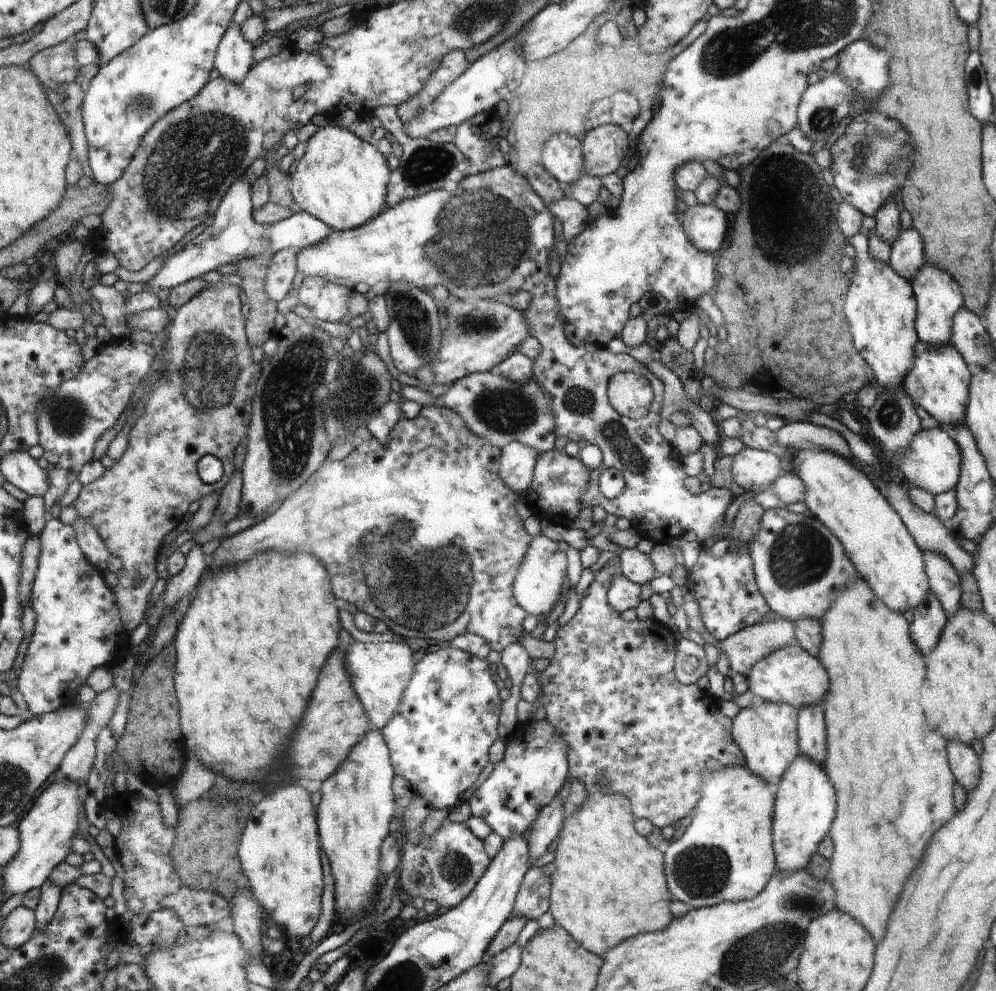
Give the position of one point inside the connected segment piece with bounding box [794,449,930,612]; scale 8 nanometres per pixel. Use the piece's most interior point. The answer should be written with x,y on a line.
885,553

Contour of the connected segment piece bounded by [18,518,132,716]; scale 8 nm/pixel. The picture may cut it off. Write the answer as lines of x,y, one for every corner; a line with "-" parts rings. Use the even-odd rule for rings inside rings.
51,518
47,520
46,527
42,530
42,542
44,542
44,550
42,550
42,558
40,559
40,568
38,571
38,576
36,579
36,586
34,587
33,594
33,608
37,615
35,629
31,636
31,641
26,650
22,670
19,676
18,687
23,693
25,700
28,703
28,708
31,709
35,716
44,716
68,706
68,704
78,701
78,690
88,683
92,673
97,668
102,668
102,666
110,666
111,668
116,667
121,660
123,660
130,649
130,638
132,638
132,630
126,628
123,623
122,612
120,604
118,602
117,593
115,590
110,588
110,584
106,584
106,572
90,560
89,556
86,556
84,550
82,550
81,545
78,542
78,532
74,524
64,524
61,519
57,520

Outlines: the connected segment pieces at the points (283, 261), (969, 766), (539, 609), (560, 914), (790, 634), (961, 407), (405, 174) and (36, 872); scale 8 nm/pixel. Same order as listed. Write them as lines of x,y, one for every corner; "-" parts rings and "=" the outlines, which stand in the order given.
284,248
274,253
270,258
268,270
264,277
264,290
268,298
278,303
286,298
286,294
292,293
292,280
296,276
298,250
=
950,742
946,748
950,748
950,768
954,768
954,776
958,776
958,784
964,790
972,790
978,784
978,776
980,776
976,752
962,742
=
545,535
534,536
534,540
530,540
529,551
522,560
521,570
518,571
513,586
514,597
527,614
540,618
540,614
552,610
562,590
562,578
566,574
564,570
566,570
566,554
556,546
556,542
550,542
=
606,793
602,794
598,800
586,799
584,806
582,806
574,816
570,816
568,820
564,820
559,835
560,838
558,838
558,846
556,846
556,854
554,856
554,866
556,866
556,870
551,874
549,902
549,911
556,925
565,928
566,932
569,932
570,936
572,936
574,940
577,940
578,944
582,945
582,948
596,954
596,956
604,955
606,952
610,951
610,948
616,947
626,939
632,939
633,936
666,930
668,922
672,922
672,916
670,916
670,908
668,908
670,891
669,888
666,888
666,880
664,880
664,872
662,872
662,854
660,854
660,850
656,850
656,846
652,848
652,846
646,842
646,838
642,838
642,835
637,830
634,830
632,802
628,800
627,796
623,794
=
777,617
774,621
752,624
725,638
718,649
728,658
730,670
747,675
750,668
778,648
798,646
798,624
=
919,340
914,368
906,376
904,389
907,395
914,400
914,404
926,410
941,426
944,424
962,425
966,423
966,407
969,406
972,371
968,362
952,344
934,346
=
395,106
378,107
372,112
372,116
380,120
381,126
390,132
394,136
394,141
399,142
403,148
402,157
398,159
399,165
390,176
389,195
386,201
388,206
394,206
402,200
418,197
438,189
453,191
460,181
470,174
467,158
454,143
440,144
426,138
410,138
405,133
404,124
398,118
=
65,777
63,781
53,782
38,798
32,810
21,820
19,830
22,834
22,850
18,856
5,866
2,877
6,882
8,894
24,894
33,891
36,887
43,887
52,878
56,868
64,863
72,854
72,840
76,835
87,837
86,827
89,824
86,819
86,800
90,796
87,784
74,782
72,778

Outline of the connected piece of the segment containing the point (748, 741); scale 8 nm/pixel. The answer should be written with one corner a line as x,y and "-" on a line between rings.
754,699
752,706
740,709
733,718
733,739
745,755
746,766
770,784
780,783
782,775
801,754
797,734
798,711
791,704

